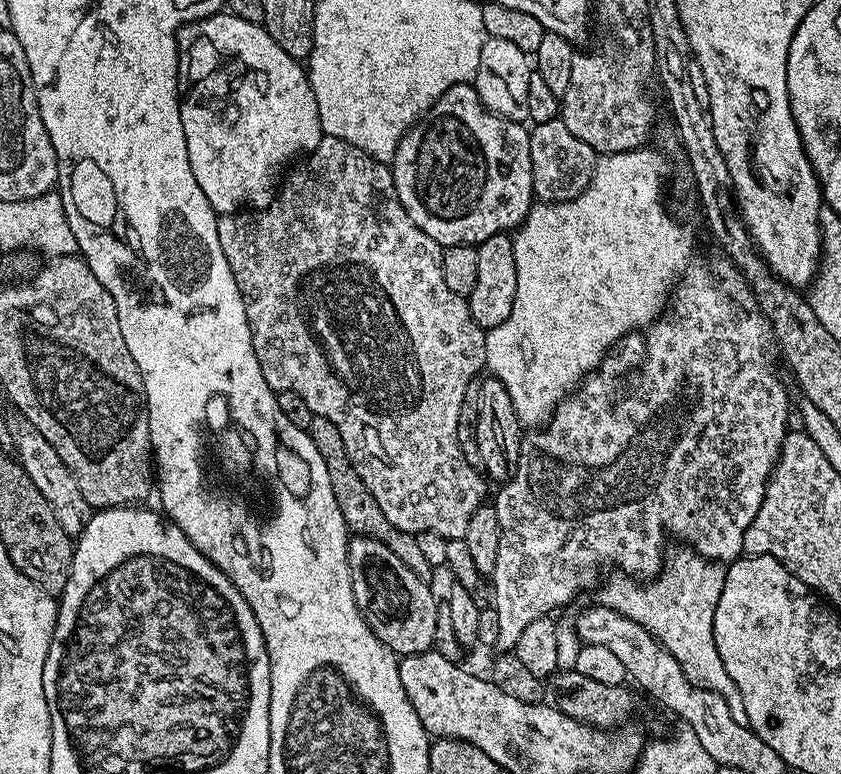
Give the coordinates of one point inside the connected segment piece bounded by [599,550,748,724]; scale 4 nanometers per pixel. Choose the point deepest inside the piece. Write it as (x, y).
(677, 606)

